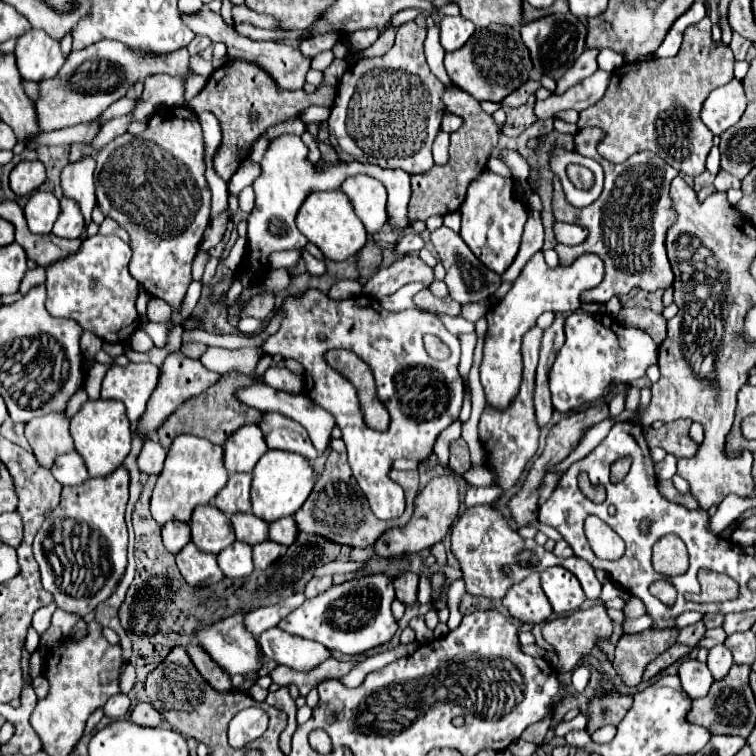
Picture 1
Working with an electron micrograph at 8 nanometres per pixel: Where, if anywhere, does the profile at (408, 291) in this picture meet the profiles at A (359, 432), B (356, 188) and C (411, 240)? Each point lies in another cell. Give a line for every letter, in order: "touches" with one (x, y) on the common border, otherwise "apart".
A: touches (399, 310)
B: apart
C: apart

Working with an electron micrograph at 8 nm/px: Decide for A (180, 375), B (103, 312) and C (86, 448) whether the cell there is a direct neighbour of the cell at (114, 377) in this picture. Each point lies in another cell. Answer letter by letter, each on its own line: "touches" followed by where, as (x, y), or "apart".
A: touches (149, 397)
B: apart
C: touches (124, 408)

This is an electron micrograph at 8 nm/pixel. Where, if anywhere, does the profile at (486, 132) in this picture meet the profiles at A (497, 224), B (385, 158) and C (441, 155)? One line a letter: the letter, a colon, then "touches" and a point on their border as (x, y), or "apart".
A: touches (469, 185)
B: touches (442, 100)
C: touches (448, 152)

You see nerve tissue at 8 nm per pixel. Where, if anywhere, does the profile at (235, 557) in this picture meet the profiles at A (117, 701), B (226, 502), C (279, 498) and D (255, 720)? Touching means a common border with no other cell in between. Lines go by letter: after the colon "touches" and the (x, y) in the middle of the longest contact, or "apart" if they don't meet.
A: apart
B: apart
C: apart
D: apart

